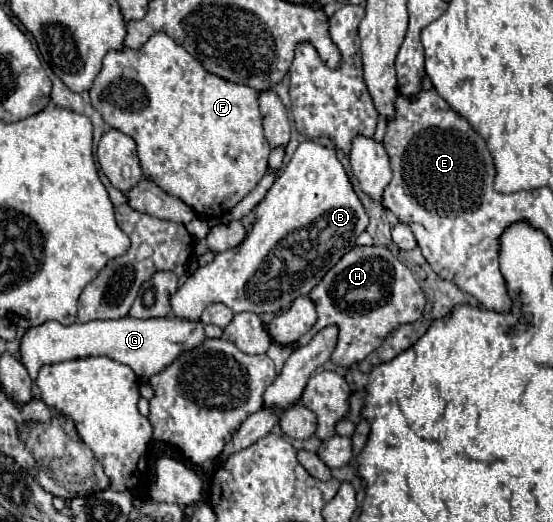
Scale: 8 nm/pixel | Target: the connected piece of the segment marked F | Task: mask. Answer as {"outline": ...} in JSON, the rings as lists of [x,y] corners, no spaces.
{"outline":[[[154,33],[138,51],[136,49],[120,49],[120,51],[108,51],[104,61],[102,61],[102,69],[100,73],[96,75],[94,83],[92,83],[92,89],[90,89],[90,101],[92,101],[92,107],[102,115],[102,119],[130,135],[134,141],[136,141],[136,147],[138,147],[138,157],[140,157],[140,167],[144,171],[144,177],[148,181],[156,181],[156,185],[160,185],[160,189],[164,189],[168,195],[184,201],[188,207],[194,209],[194,213],[202,219],[212,219],[212,217],[222,217],[224,213],[228,213],[236,203],[240,203],[258,183],[260,179],[266,175],[268,171],[268,155],[272,151],[268,139],[264,137],[264,129],[262,129],[262,115],[260,115],[260,109],[258,109],[258,93],[254,89],[248,89],[248,85],[236,85],[232,81],[224,81],[222,77],[216,77],[212,73],[208,73],[200,61],[196,61],[182,45],[174,43],[166,33]]]}

